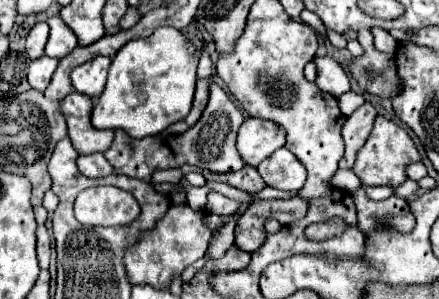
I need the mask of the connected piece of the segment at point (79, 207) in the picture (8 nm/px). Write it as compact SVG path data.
M114 186L88 188L78 194L74 215L88 226L116 226L130 224L140 214L136 198Z

